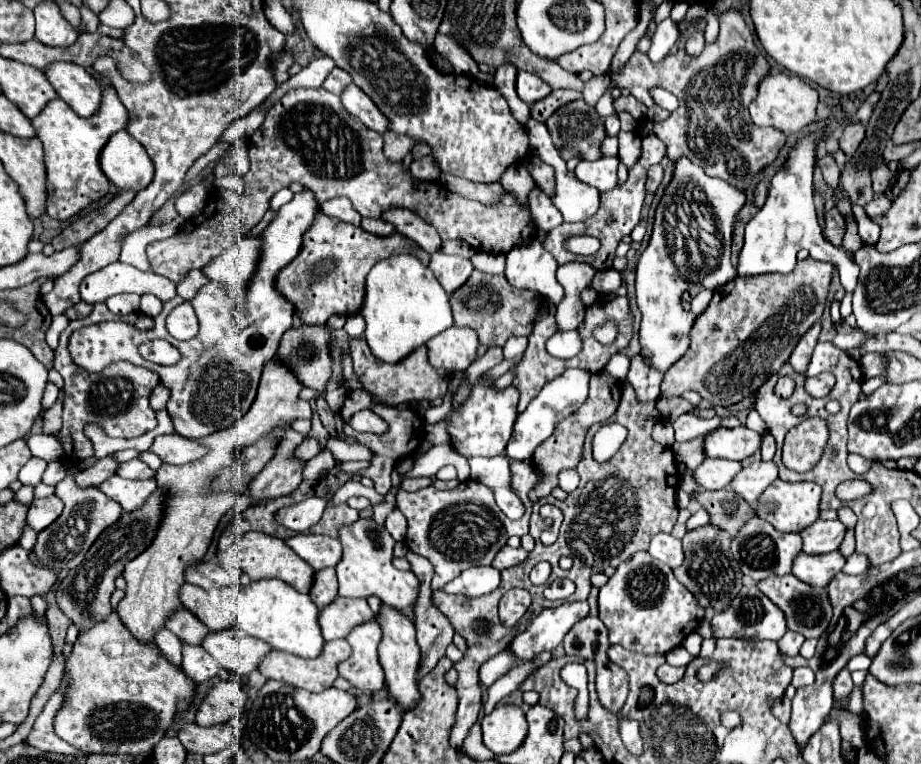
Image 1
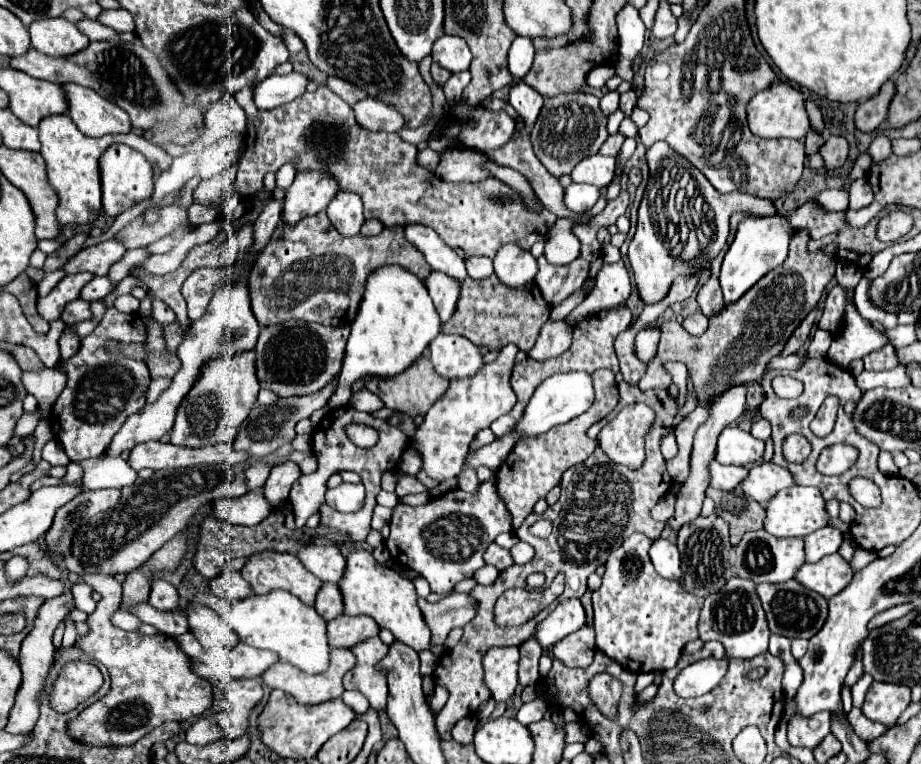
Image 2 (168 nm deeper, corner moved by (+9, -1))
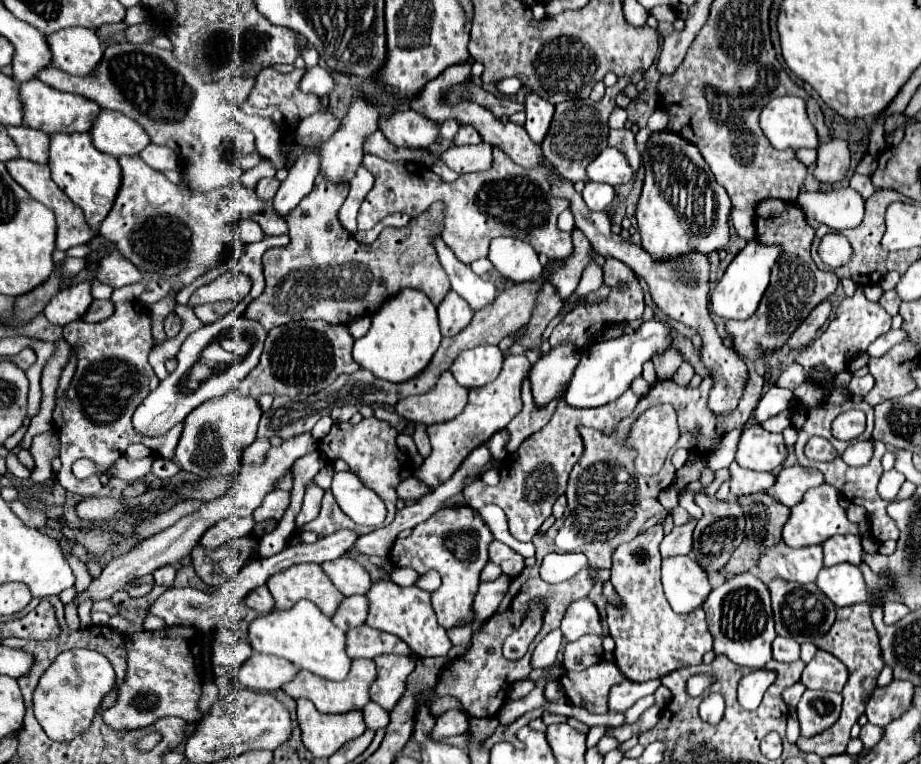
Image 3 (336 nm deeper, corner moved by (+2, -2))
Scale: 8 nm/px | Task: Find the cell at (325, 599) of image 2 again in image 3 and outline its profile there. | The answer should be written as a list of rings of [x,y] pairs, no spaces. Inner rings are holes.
[[[356,595],[356,597],[346,597],[340,603],[340,609],[332,617],[332,621],[342,631],[350,631],[354,627],[364,625],[366,617],[368,617],[368,597]]]

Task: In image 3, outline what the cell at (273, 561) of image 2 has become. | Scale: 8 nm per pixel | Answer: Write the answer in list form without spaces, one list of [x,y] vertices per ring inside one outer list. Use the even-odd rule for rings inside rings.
[[[296,565],[268,579],[268,589],[278,609],[290,609],[296,601],[308,599],[318,605],[324,615],[332,617],[344,595],[334,587],[320,565]]]

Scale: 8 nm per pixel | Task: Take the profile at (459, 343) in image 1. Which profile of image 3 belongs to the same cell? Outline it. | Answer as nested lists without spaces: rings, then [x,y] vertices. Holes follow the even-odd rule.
[[[482,345],[468,349],[456,357],[450,373],[464,387],[476,389],[494,381],[502,369],[504,355],[496,345]]]

